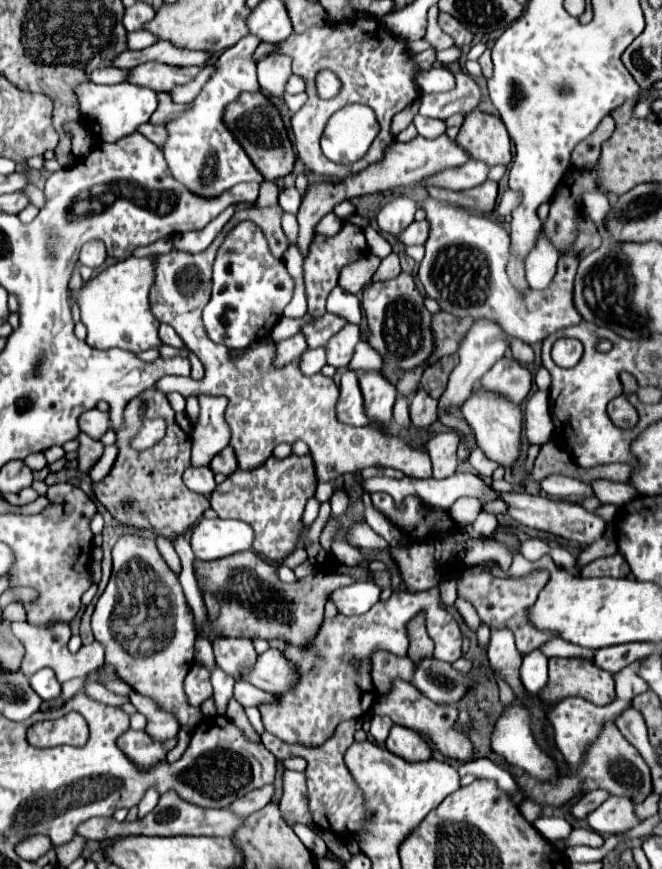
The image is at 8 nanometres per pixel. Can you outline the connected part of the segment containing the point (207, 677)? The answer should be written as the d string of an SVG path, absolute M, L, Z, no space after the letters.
M193 665L185 677L184 691L191 706L200 706L213 695L211 673L201 665Z

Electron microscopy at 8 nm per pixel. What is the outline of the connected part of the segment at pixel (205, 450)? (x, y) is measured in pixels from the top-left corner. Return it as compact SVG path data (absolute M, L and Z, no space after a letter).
M199 395L199 403L201 403L199 423L191 433L191 441L193 441L191 463L197 467L209 465L215 453L219 453L229 445L229 427L223 419L227 399Z

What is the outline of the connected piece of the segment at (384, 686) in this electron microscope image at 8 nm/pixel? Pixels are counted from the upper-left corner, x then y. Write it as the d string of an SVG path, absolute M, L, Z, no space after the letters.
M373 653L373 685L379 693L387 693L393 679L405 679L411 681L413 675L413 661L409 657L393 657L393 653Z

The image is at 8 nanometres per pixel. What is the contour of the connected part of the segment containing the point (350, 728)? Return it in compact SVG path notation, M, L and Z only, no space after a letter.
M351 719L351 721L343 721L339 723L339 727L335 729L333 737L319 745L319 747L303 747L303 745L289 745L283 743L281 739L273 737L271 733L263 733L261 741L263 745L277 757L289 757L289 755L301 755L307 759L307 768L305 775L307 779L307 789L309 789L309 809L313 813L313 821L317 823L317 827L321 825L321 829L327 829L331 833L337 833L341 837L347 837L349 833L357 833L363 829L365 823L365 807L363 807L363 795L359 791L359 787L355 785L353 777L349 775L345 763L343 763L343 755L347 751L347 747L351 747L353 743L353 733L361 729L361 721L359 719Z

